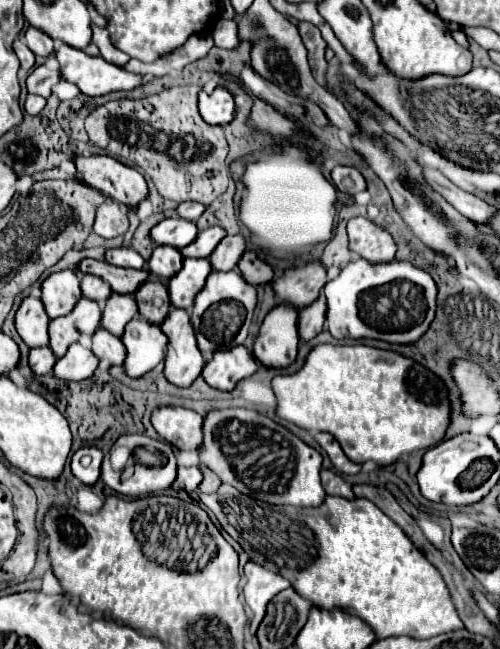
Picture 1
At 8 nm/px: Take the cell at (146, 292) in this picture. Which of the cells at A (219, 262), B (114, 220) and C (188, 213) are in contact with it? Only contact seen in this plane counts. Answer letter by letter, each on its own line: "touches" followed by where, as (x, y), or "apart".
A: apart
B: apart
C: apart

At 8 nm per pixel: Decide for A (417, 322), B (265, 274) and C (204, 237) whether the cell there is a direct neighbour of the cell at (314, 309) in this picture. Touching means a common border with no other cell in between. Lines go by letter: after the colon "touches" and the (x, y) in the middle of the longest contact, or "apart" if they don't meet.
A: touches (324, 310)
B: apart
C: apart

